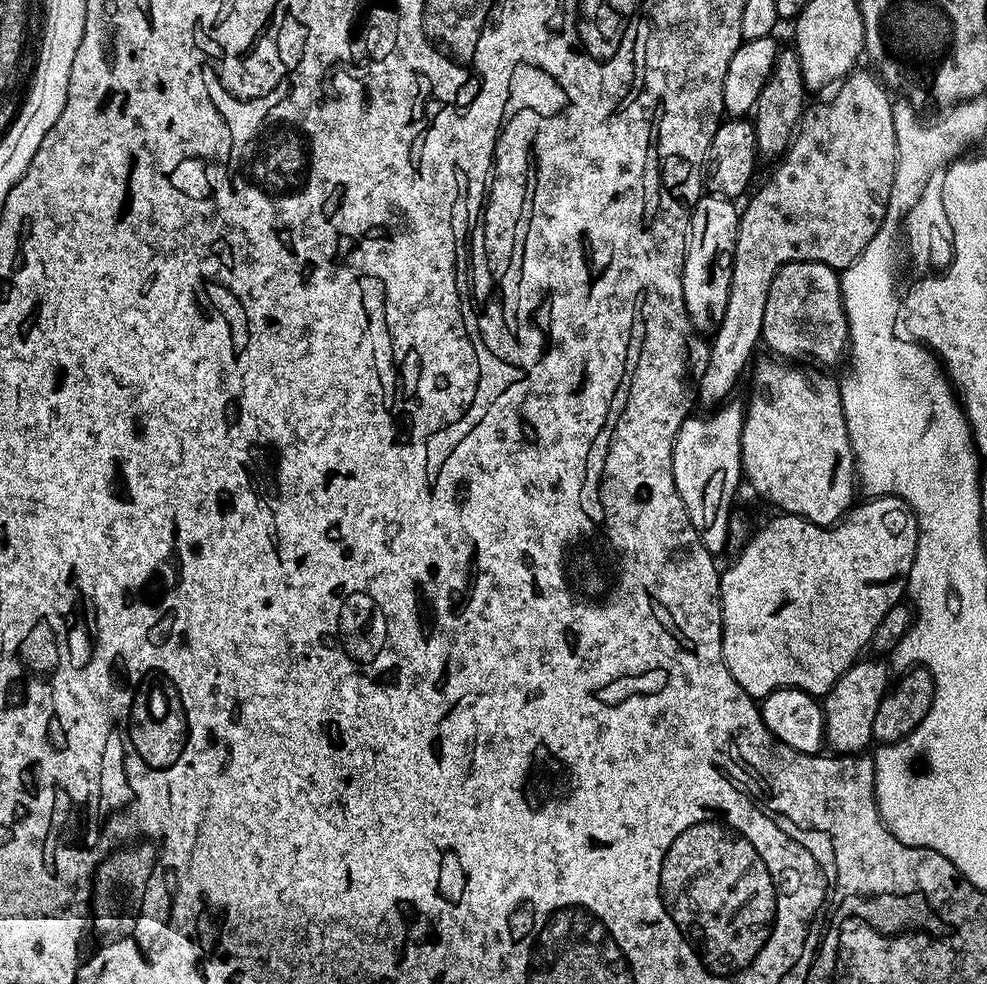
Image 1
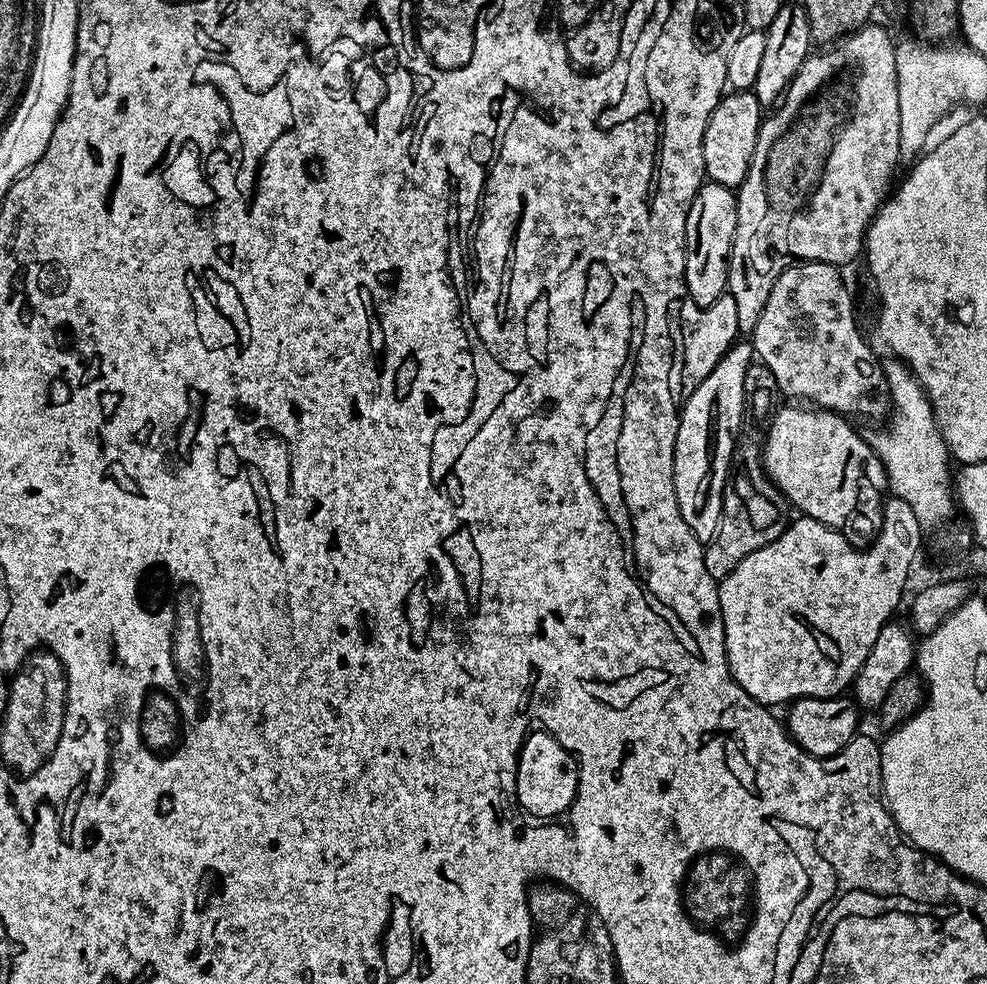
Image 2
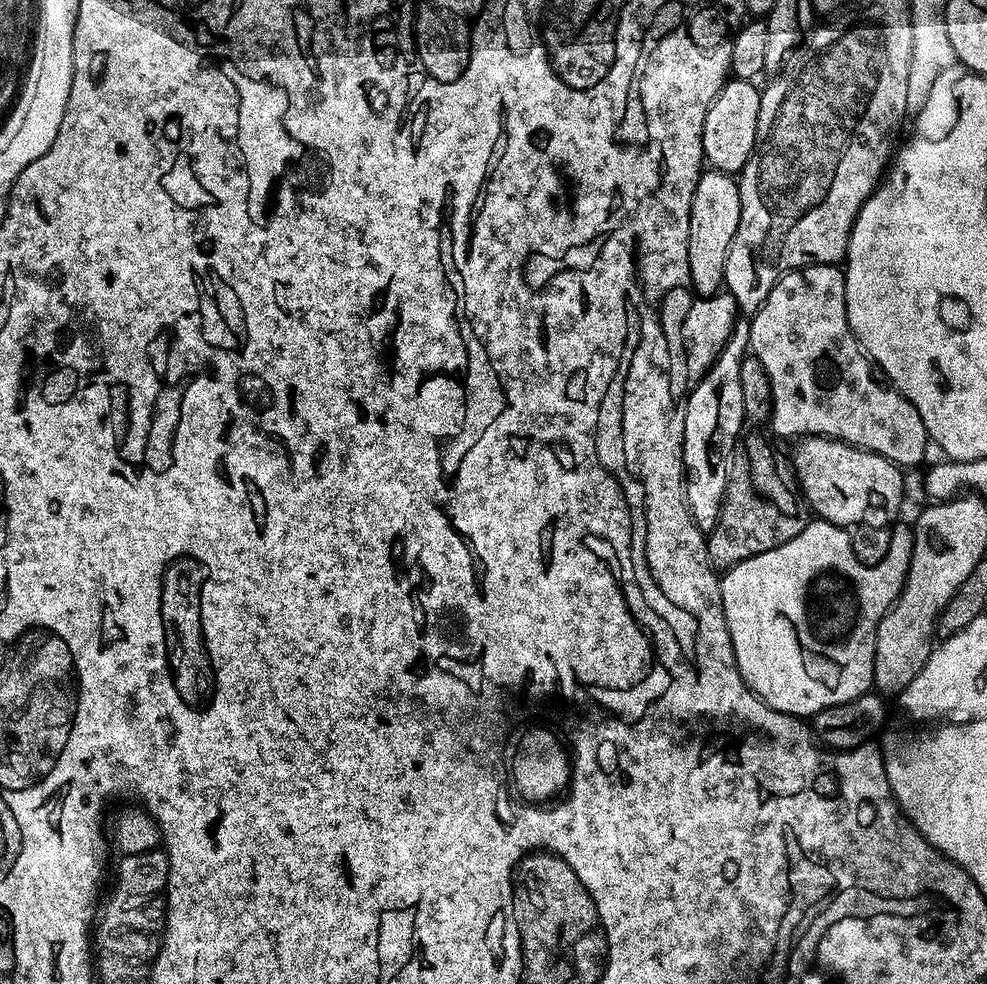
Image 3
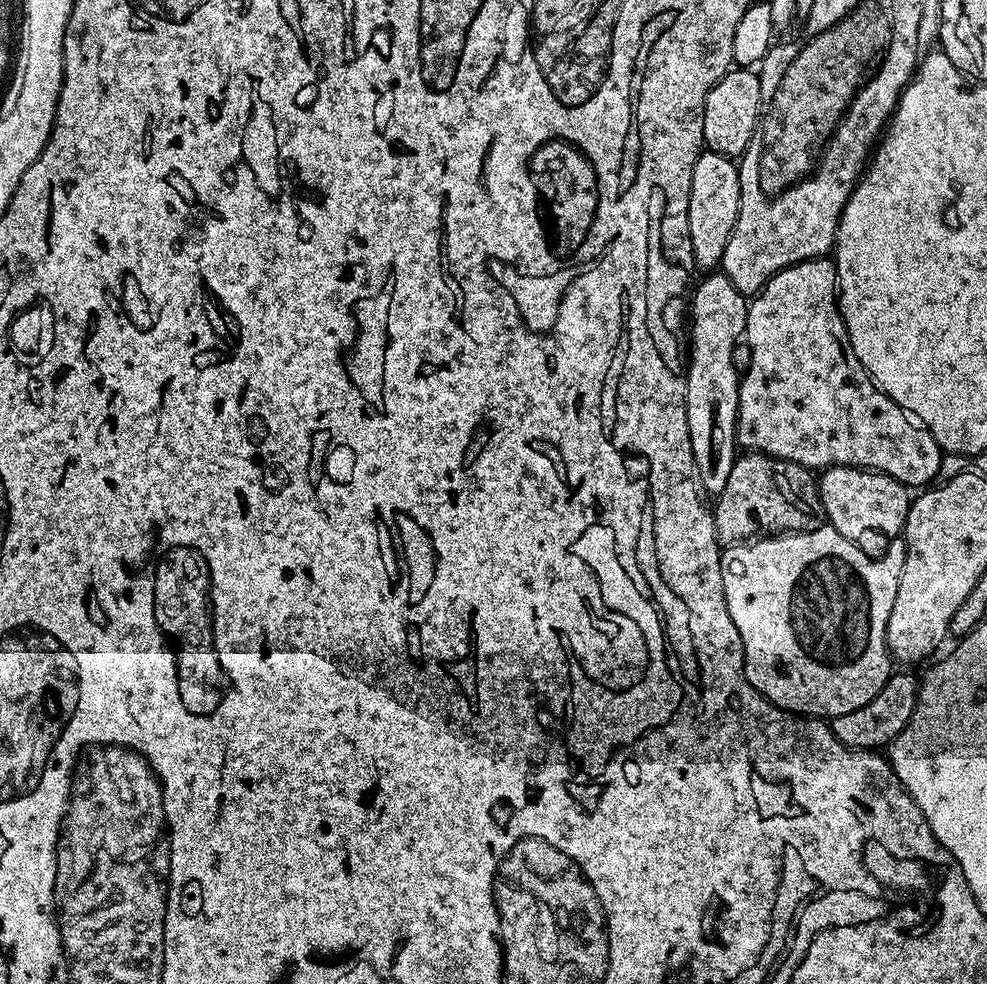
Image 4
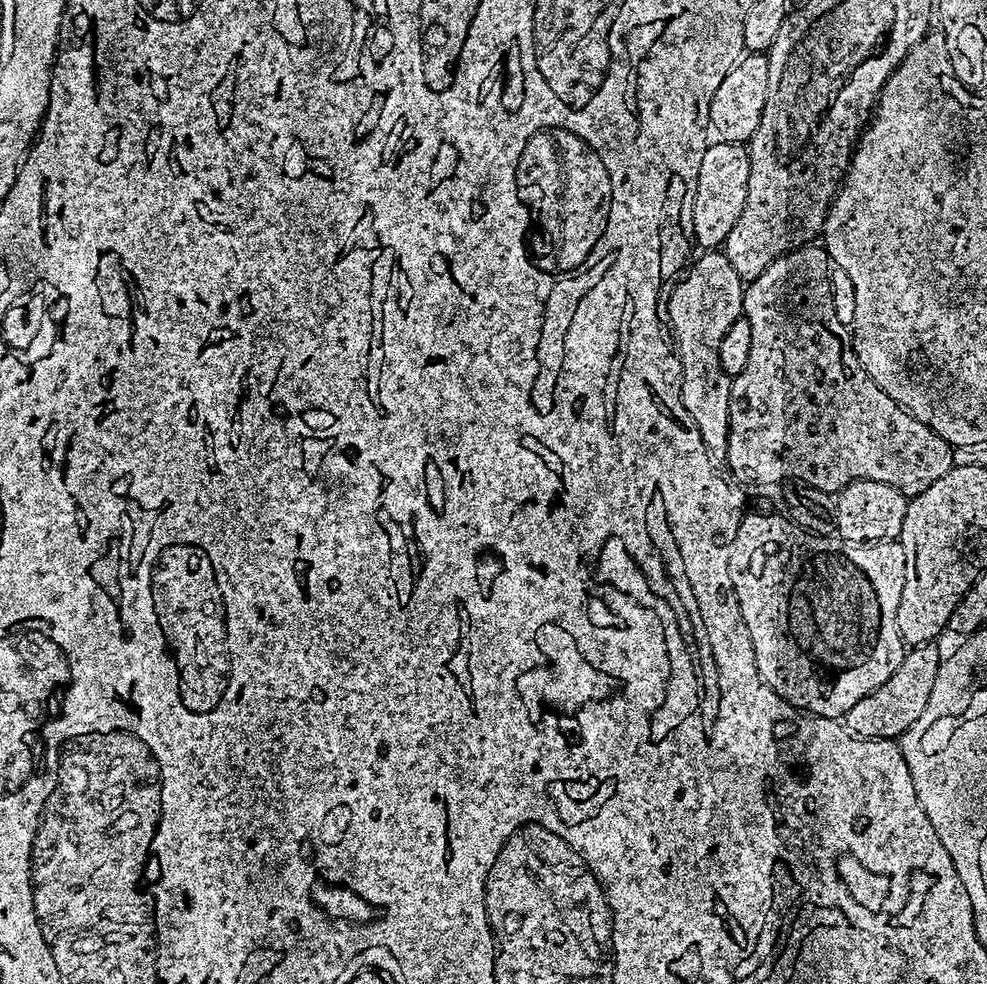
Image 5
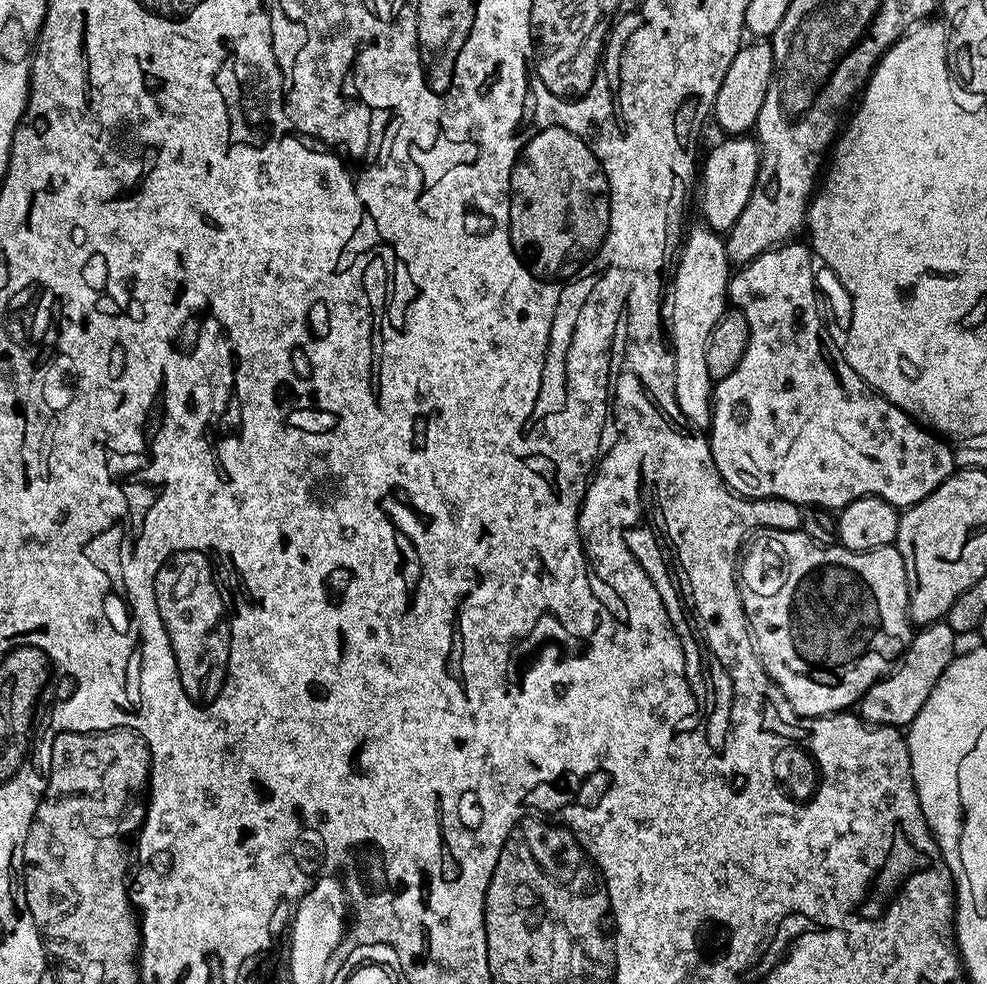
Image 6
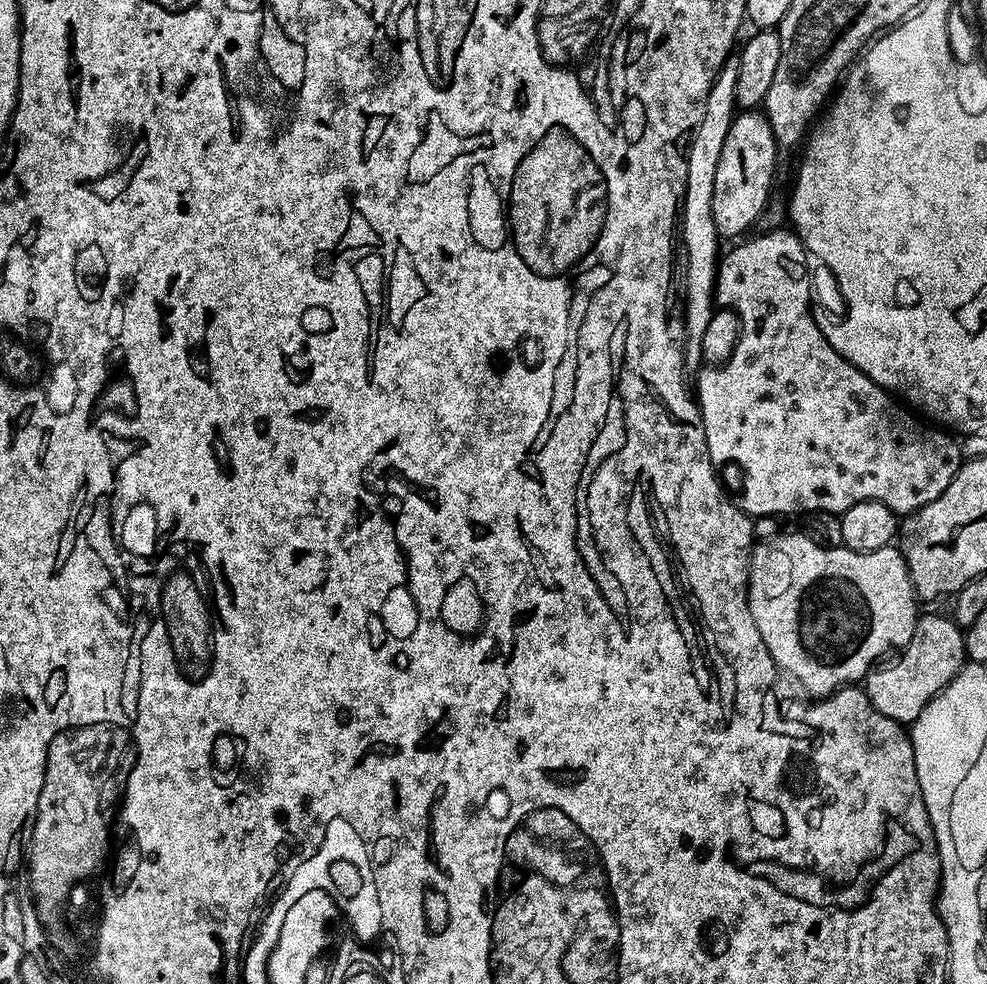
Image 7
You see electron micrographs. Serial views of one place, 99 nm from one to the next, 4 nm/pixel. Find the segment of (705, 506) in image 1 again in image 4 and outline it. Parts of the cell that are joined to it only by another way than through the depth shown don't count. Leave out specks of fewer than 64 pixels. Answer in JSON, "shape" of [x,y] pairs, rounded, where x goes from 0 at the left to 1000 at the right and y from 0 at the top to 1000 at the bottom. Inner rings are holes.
{"shape":[[[733,275],[714,280],[701,301],[701,367],[695,370],[697,399],[693,412],[710,497],[728,502],[748,462],[746,422],[751,383],[748,378],[746,382],[746,345],[751,345],[758,332],[759,306]]]}

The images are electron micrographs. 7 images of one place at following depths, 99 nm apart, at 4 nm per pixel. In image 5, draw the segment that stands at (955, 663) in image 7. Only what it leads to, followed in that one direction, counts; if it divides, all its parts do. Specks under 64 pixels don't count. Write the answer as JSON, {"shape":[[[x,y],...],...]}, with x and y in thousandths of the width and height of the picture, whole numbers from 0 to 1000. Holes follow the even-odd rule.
{"shape":[[[947,653],[934,654],[917,662],[914,673],[890,701],[877,705],[854,728],[855,743],[861,745],[864,750],[873,752],[902,752],[907,753],[915,748],[926,734],[930,734],[934,722],[938,722],[938,713],[942,710],[942,704],[946,698],[946,689],[950,689],[954,663],[948,660]]]}

